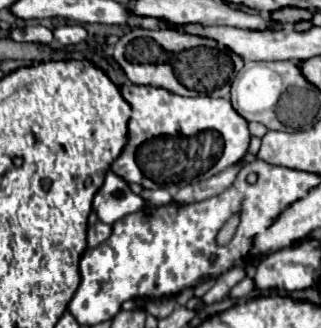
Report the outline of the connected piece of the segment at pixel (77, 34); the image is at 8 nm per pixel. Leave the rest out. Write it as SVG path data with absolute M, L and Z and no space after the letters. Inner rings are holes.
M64 25L64 27L56 27L54 31L54 39L62 45L74 45L74 43L82 43L86 41L88 33L82 25Z

